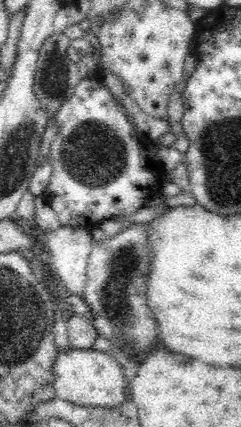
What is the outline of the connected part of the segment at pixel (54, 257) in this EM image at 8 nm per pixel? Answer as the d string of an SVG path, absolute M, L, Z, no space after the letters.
M61 226L41 233L51 257L53 270L67 291L84 295L86 271L93 239L85 228Z

